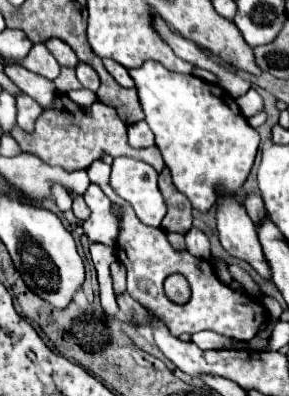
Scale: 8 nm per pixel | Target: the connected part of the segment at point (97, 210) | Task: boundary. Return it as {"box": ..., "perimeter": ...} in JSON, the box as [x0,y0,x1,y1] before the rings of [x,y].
{"box":[83,184,117,246],"perimeter":[[[91,184],[85,192],[85,202],[91,208],[89,220],[85,220],[83,228],[89,242],[101,242],[107,246],[115,246],[117,240],[117,224],[109,210],[109,200],[97,184]]]}

